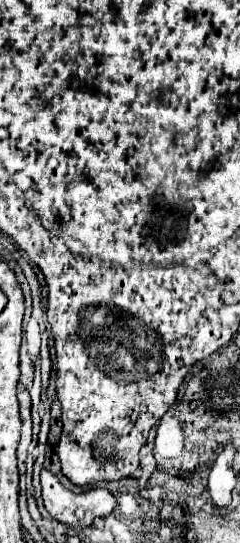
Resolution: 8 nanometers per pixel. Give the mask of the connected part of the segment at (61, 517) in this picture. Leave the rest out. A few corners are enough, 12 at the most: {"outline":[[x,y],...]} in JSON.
{"outline":[[41,472],[43,506],[65,526],[91,526],[117,506],[109,490],[75,494]]}

